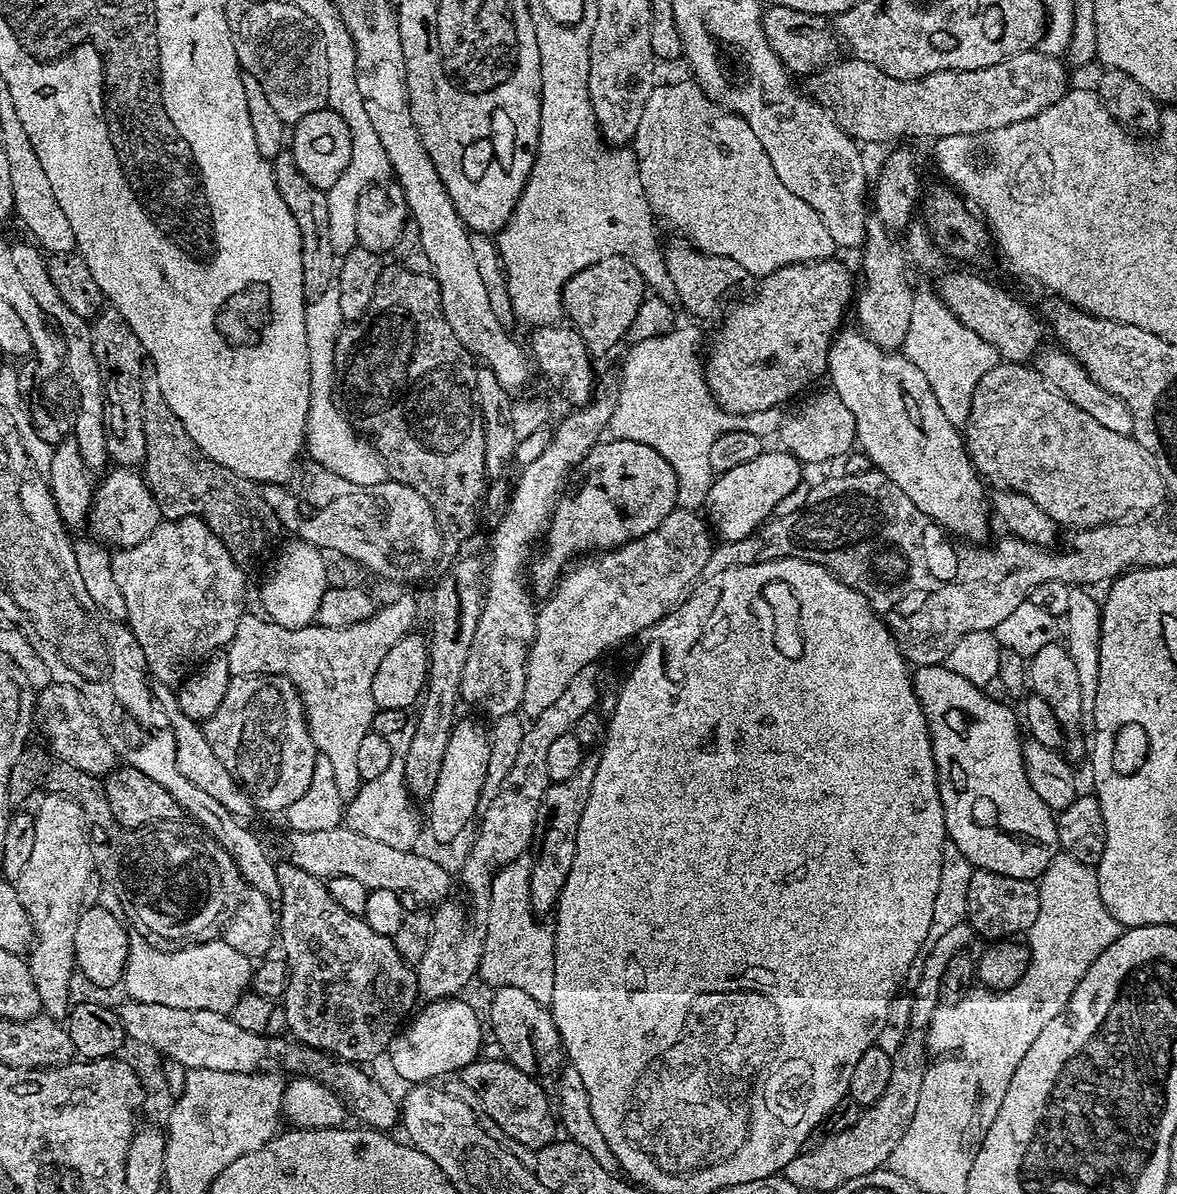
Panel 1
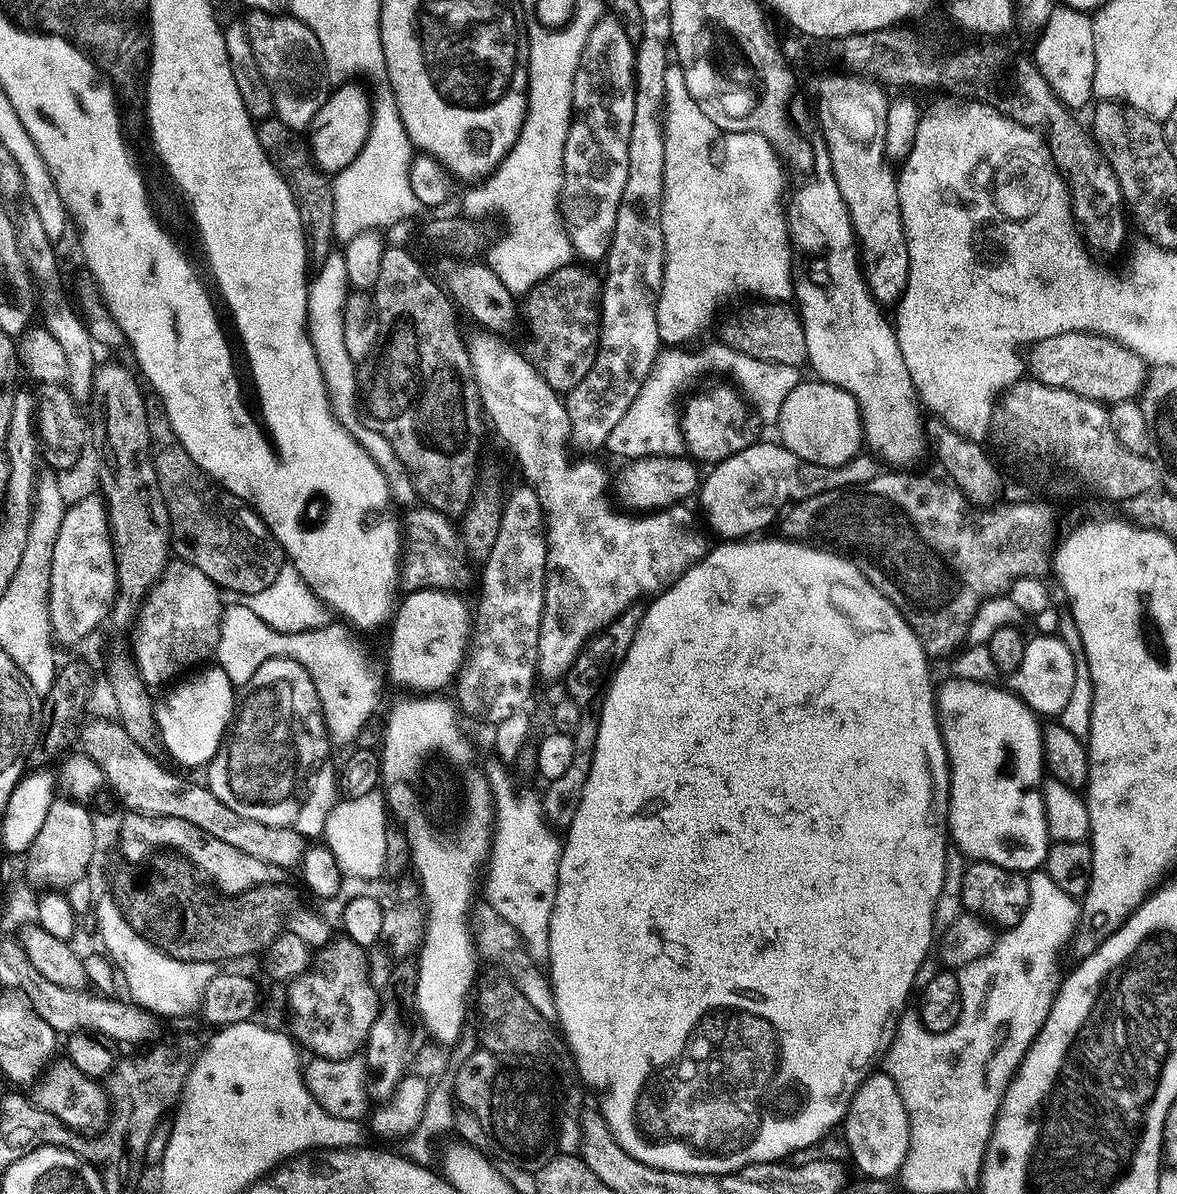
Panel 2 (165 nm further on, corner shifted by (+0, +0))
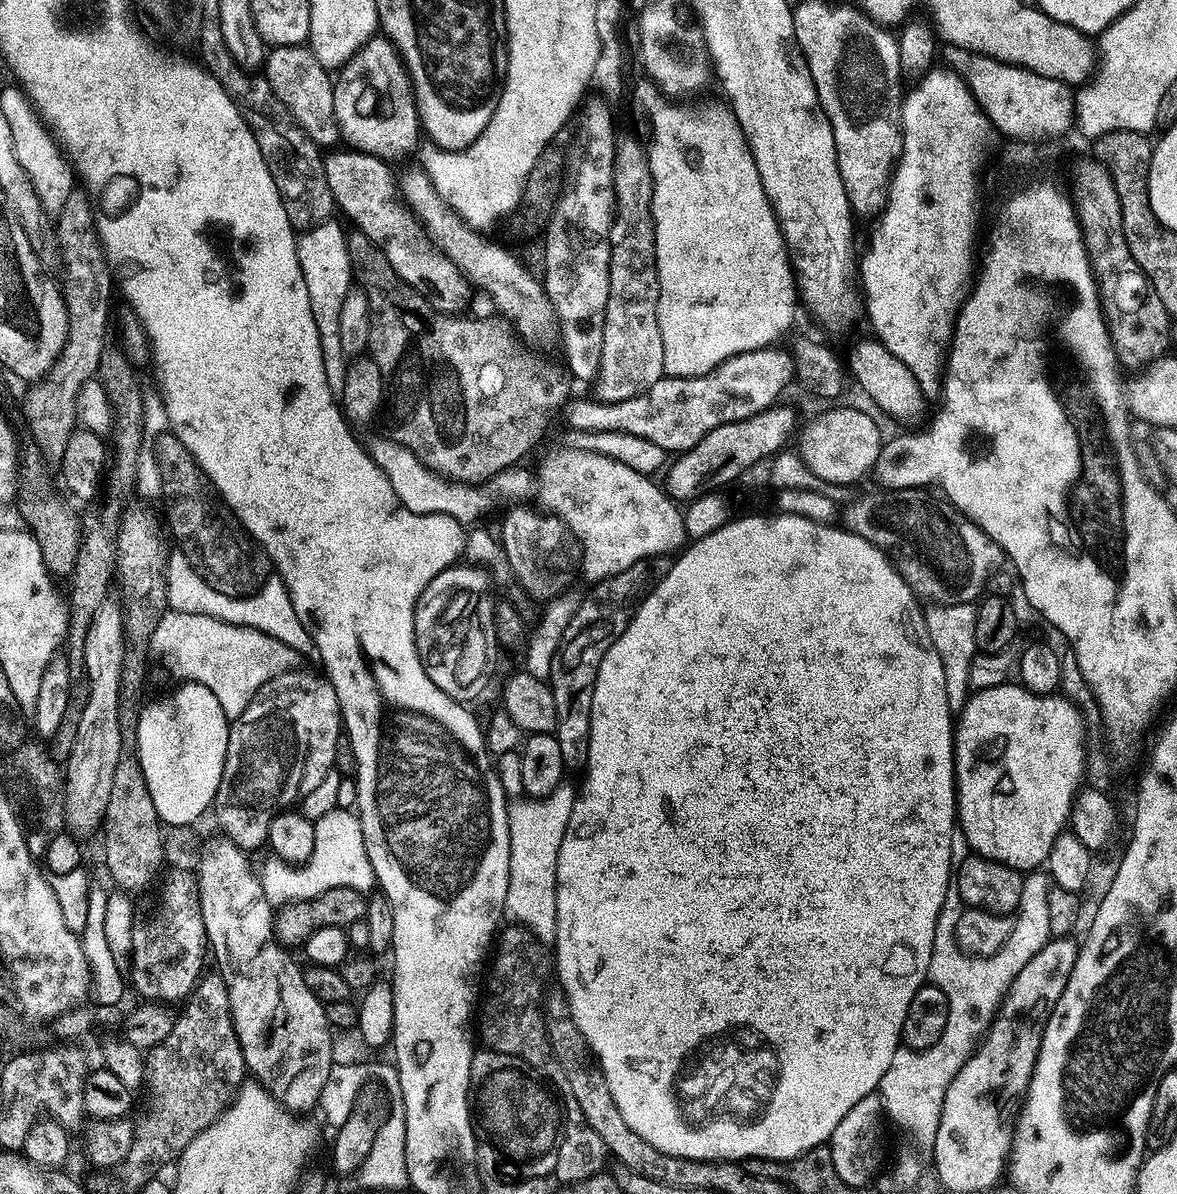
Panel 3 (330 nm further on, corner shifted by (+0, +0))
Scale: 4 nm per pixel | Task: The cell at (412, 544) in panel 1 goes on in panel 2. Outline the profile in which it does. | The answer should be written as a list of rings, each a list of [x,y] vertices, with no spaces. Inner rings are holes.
[[[427,506],[412,516],[412,521],[406,528],[406,543],[402,548],[402,563],[398,568],[398,584],[405,593],[421,592],[427,588],[441,590],[461,590],[460,588],[473,587],[474,576],[468,569],[470,557],[464,551],[464,541],[457,529],[452,528],[453,521],[439,512],[432,511]]]

